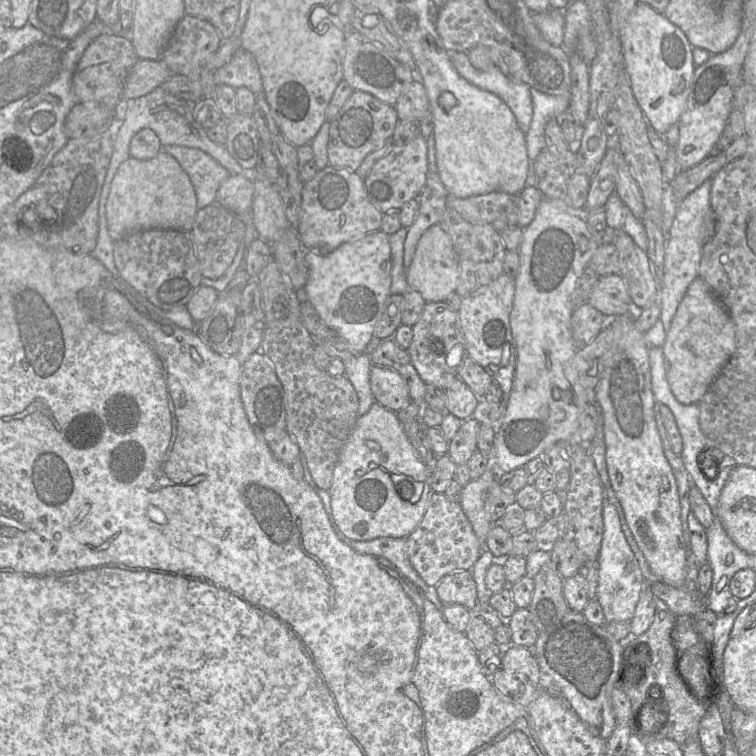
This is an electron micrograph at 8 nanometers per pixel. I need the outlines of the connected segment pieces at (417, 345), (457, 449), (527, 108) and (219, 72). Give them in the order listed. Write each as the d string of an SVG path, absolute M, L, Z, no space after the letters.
M426 302L422 315L412 327L413 338L407 349L411 361L426 385L446 388L458 378L458 370L467 356L458 312L451 310L446 302Z
M474 418L462 422L455 436L449 441L447 455L455 464L467 465L469 459L477 451L479 430L480 423Z
M450 52L457 73L474 86L497 95L512 111L521 131L526 134L533 117L530 87L506 77L497 67L488 71L476 69L466 53Z
M239 48L232 59L213 71L216 84L227 84L233 88L246 87L254 94L263 92L258 64L245 49Z

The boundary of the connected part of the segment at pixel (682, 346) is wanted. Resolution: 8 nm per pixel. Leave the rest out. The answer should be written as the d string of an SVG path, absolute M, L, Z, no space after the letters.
M699 276L682 298L662 346L666 377L675 398L684 405L698 404L735 351L735 325L723 303Z

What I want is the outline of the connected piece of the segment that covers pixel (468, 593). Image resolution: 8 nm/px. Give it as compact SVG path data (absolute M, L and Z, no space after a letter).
M471 570L454 571L435 587L443 604L459 604L471 611L477 606L477 588Z

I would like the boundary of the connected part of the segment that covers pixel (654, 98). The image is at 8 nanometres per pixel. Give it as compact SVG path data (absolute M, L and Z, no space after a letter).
M637 3L620 33L625 72L647 121L659 133L679 122L689 96L694 70L692 46L685 33L663 13Z

